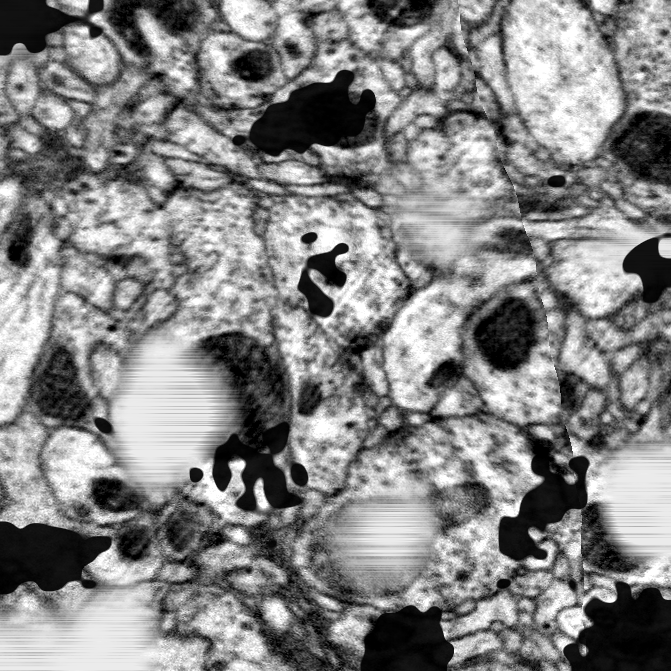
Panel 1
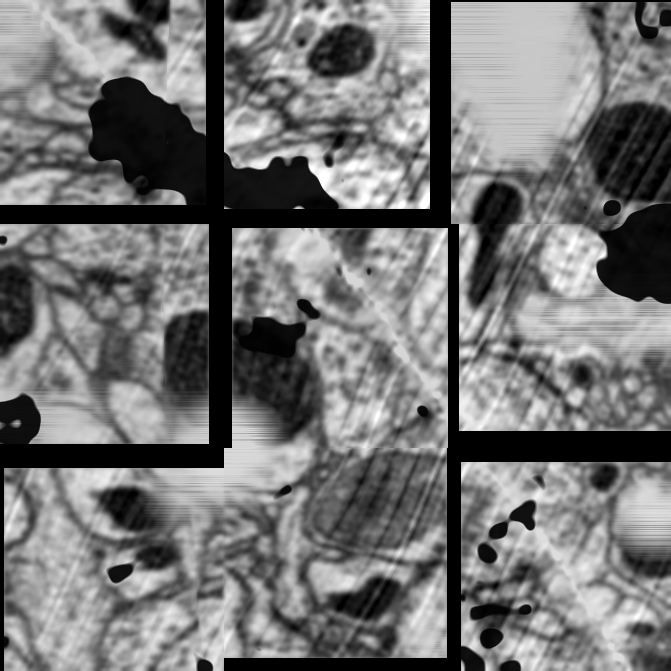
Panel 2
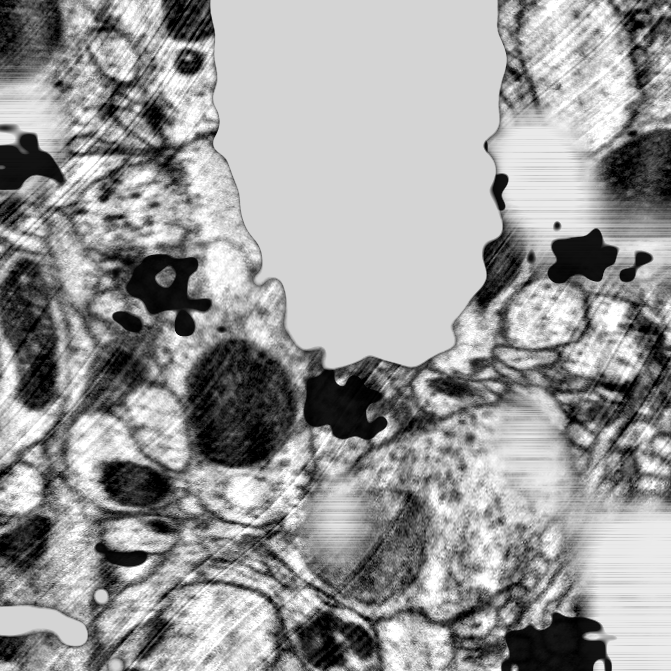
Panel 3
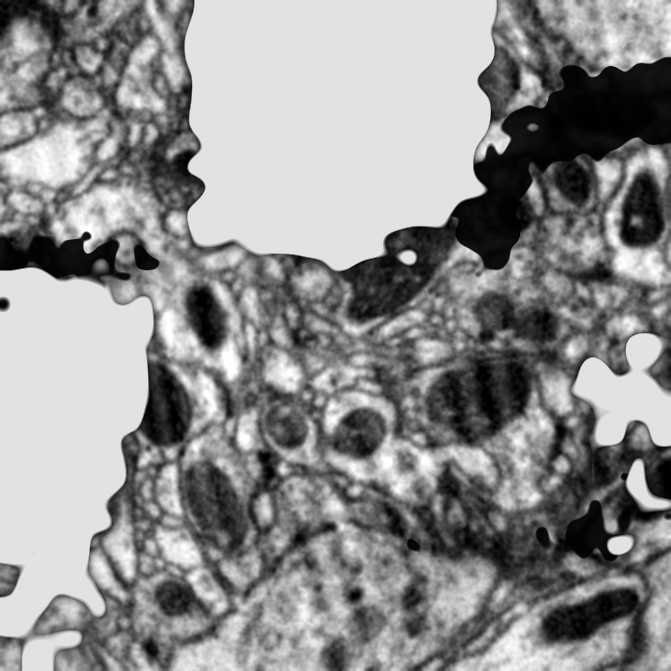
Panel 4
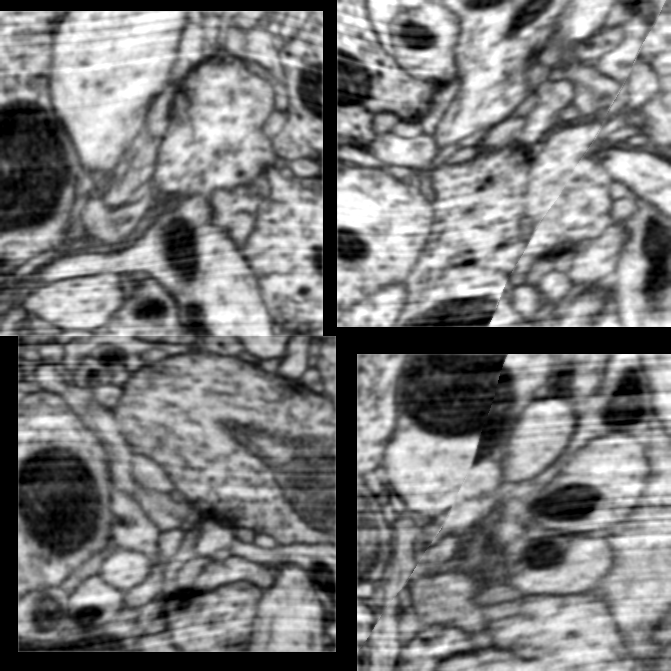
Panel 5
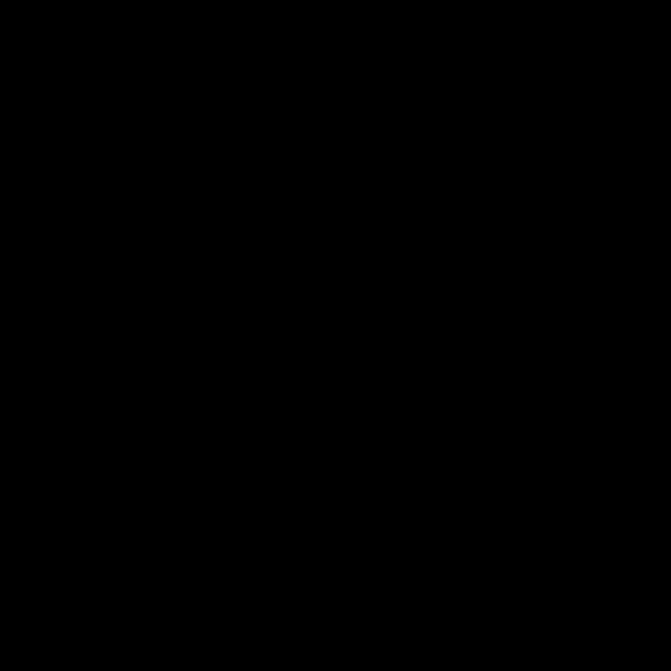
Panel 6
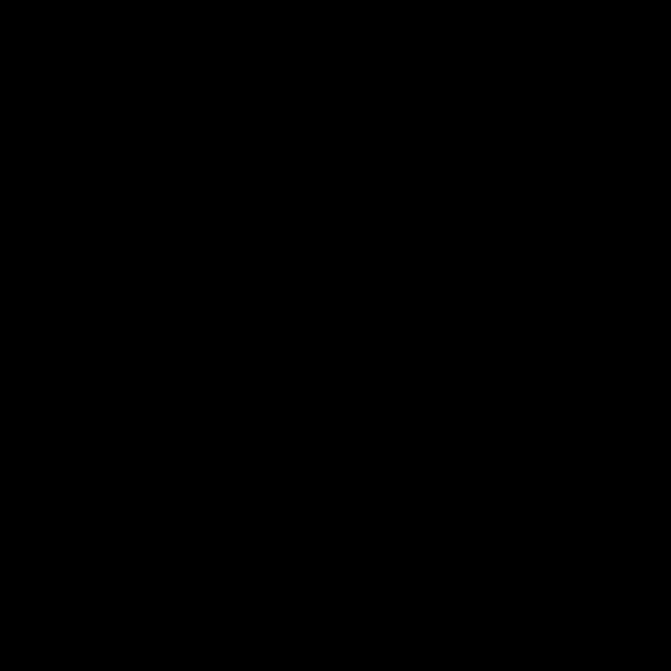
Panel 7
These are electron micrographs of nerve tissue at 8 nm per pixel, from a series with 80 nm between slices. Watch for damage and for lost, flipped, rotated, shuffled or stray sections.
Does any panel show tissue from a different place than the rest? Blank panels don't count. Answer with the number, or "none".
4

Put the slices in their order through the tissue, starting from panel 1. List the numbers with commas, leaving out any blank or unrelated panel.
1, 5, 2, 3

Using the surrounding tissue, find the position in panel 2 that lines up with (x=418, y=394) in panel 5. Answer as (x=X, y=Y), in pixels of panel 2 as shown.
(x=298, y=403)

